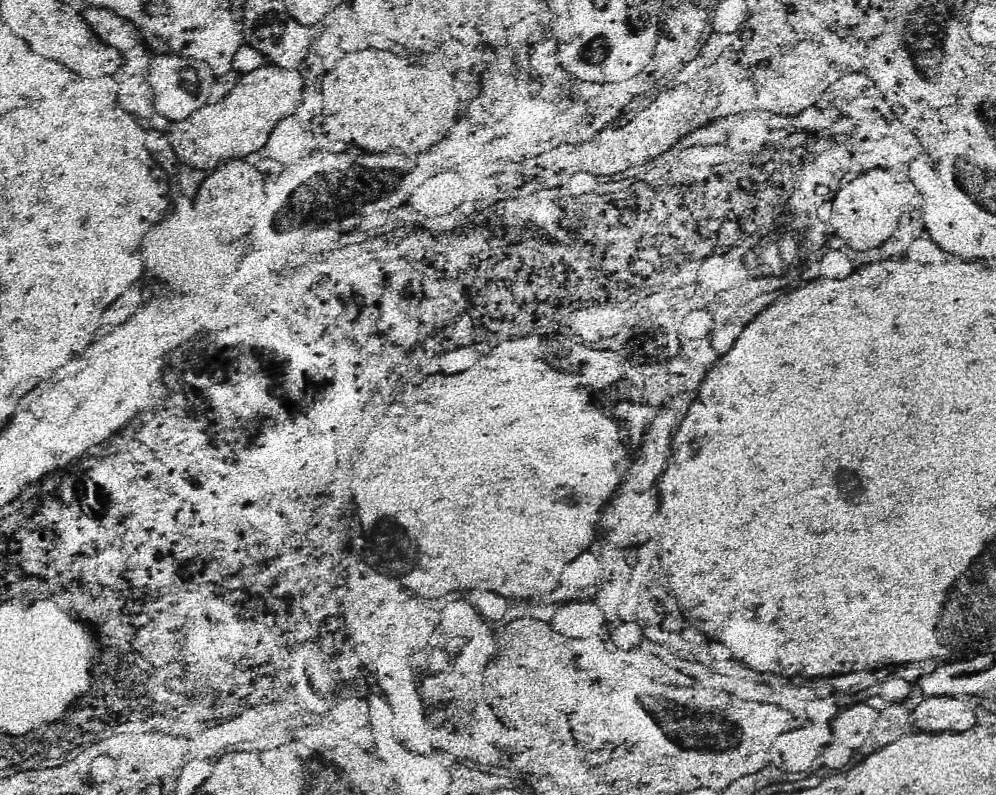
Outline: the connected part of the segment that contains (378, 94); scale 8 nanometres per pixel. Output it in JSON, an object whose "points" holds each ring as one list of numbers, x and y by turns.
{"points":[[360,49,346,53,322,79,324,133,332,141,352,143,378,153,418,153,452,121,450,105,458,101,444,67,410,65,390,51]]}

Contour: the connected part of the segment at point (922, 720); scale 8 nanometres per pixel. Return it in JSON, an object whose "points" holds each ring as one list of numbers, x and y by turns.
{"points":[[930,697,914,711,916,725,924,731,966,731,976,723,964,697]]}

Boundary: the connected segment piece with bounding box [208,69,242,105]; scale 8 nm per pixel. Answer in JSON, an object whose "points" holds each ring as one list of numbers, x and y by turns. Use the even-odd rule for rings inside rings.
{"points":[[228,71,224,77,220,77,220,79,214,79,212,81,212,89,210,89,210,95,208,95,208,105,216,105,216,103,220,103,232,89,234,89,234,85,240,81,240,73,236,73,236,71]]}

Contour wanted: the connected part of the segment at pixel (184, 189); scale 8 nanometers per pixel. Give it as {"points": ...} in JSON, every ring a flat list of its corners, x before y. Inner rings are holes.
{"points":[[182,169,178,175,180,195,186,197,188,201,192,201,196,195,196,189,204,181,204,177,206,177,206,171,202,171,202,169]]}

